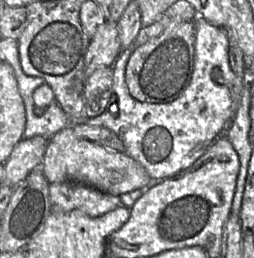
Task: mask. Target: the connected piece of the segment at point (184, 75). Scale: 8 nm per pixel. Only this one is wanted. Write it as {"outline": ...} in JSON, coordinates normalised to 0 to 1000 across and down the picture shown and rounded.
{"outline":[[[760,81],[657,112],[575,171],[528,182],[492,264],[508,364],[547,395],[661,399],[740,333],[764,264],[768,109]]]}

